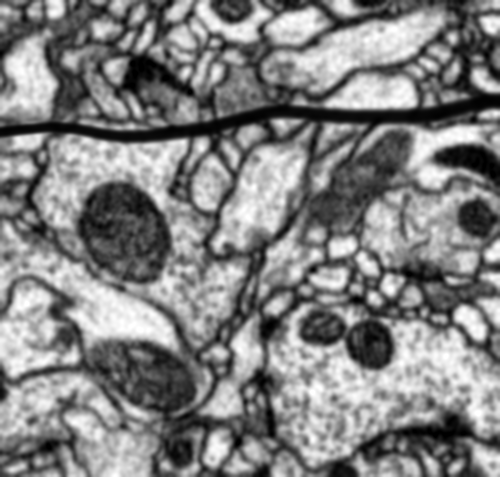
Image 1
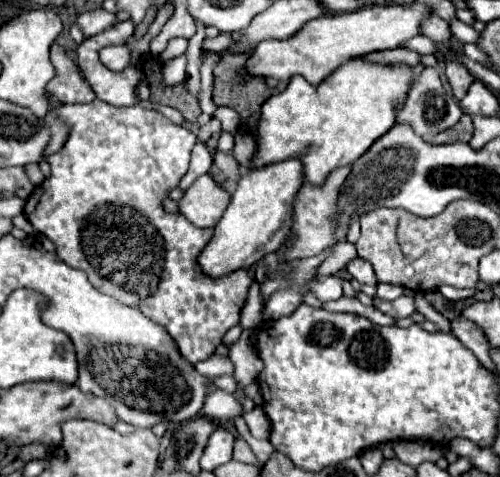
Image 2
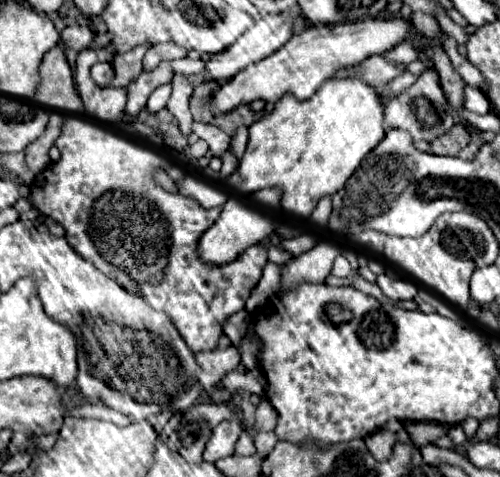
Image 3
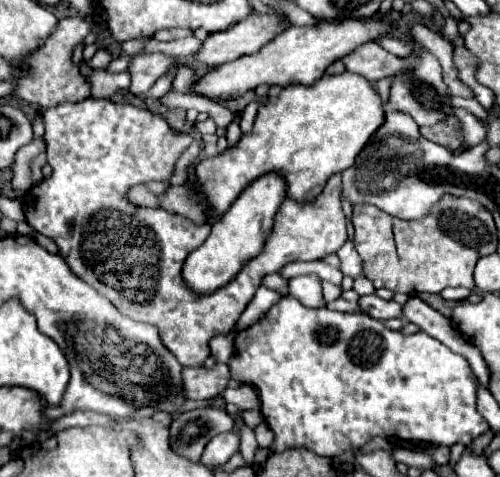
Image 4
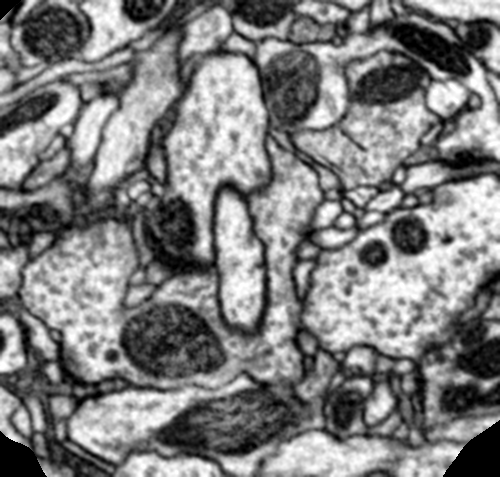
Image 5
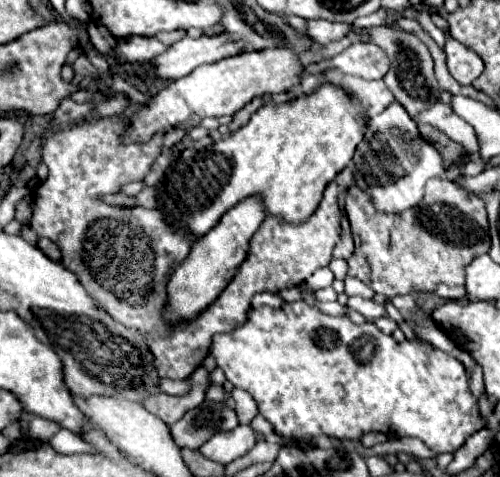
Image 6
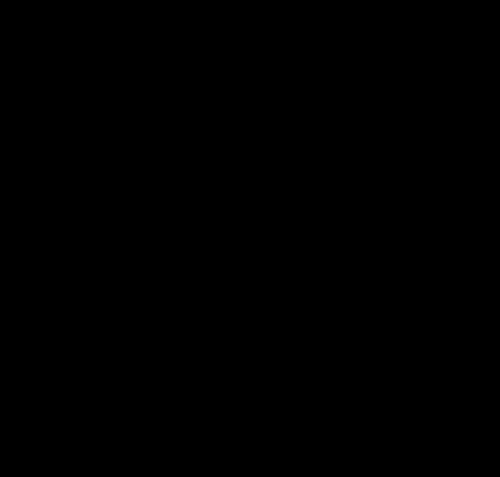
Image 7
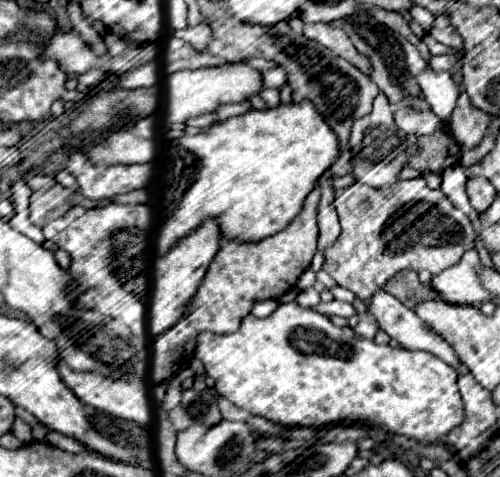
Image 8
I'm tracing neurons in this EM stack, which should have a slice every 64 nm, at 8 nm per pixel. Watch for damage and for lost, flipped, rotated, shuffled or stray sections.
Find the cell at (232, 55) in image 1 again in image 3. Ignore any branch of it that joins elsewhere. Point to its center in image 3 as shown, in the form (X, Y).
(190, 67)

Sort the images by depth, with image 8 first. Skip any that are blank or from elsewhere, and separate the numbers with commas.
8, 6, 5, 4, 3, 2, 1

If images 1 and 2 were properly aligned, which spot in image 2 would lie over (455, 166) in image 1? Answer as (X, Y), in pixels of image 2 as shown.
(455, 184)

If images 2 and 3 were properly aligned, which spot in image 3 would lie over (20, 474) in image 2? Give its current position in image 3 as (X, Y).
(22, 469)

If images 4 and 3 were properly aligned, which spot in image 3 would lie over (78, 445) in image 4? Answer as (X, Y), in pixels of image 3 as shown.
(81, 439)

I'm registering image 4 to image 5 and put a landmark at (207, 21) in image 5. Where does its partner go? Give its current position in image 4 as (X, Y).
(373, 54)

